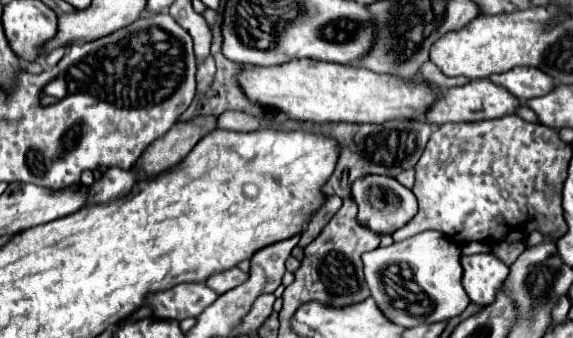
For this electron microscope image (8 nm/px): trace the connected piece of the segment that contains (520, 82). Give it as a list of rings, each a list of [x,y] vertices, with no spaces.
[[[515,67],[507,73],[491,75],[489,79],[509,89],[519,101],[529,101],[533,97],[547,95],[555,87],[553,79],[535,67]]]

